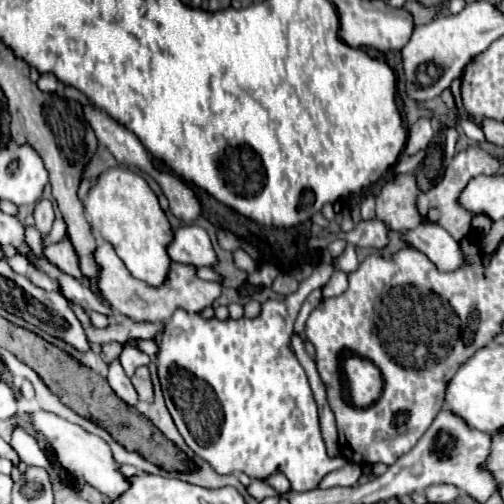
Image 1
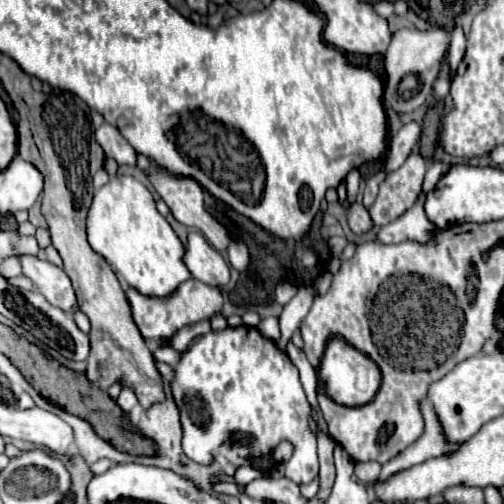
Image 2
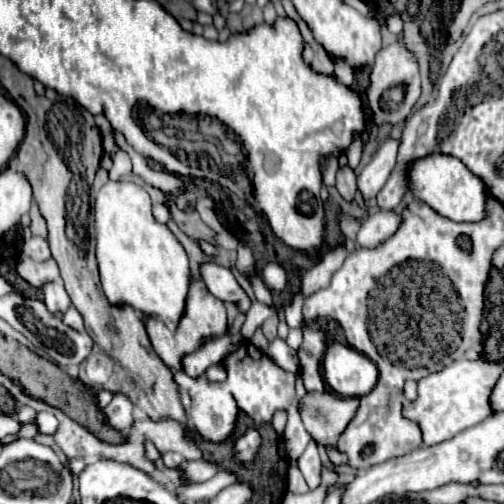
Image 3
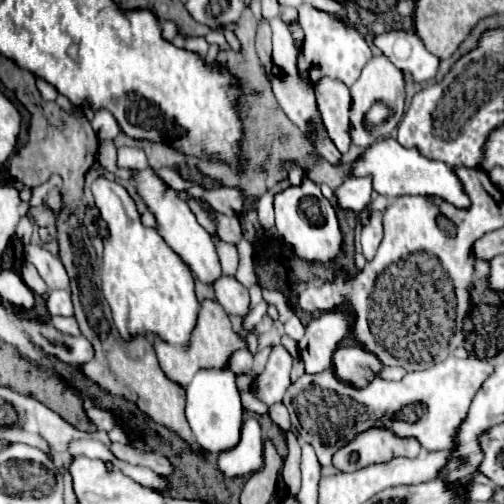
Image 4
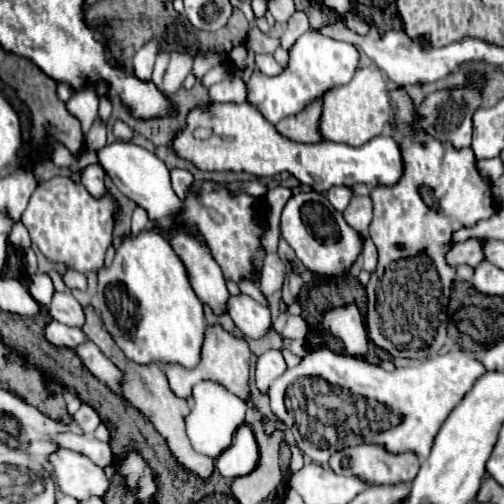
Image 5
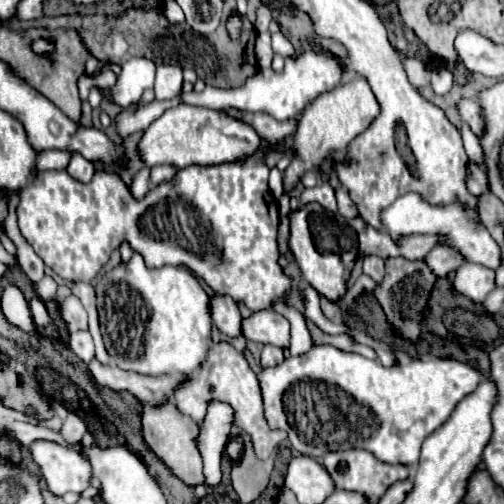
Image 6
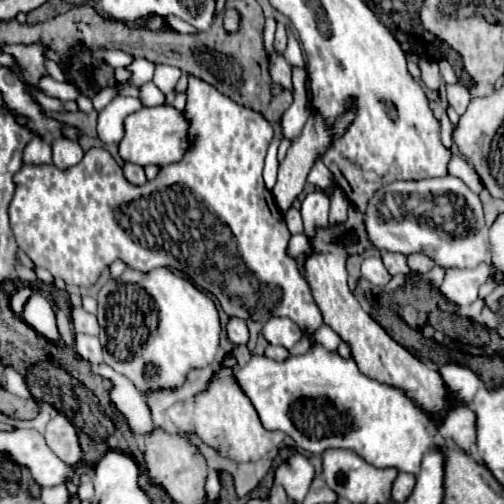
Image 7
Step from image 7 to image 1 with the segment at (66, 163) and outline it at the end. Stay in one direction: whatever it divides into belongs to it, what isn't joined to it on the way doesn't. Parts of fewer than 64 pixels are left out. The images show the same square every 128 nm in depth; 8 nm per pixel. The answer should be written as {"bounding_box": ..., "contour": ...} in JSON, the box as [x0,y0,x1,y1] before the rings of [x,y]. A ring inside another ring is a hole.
{"bounding_box":[84,166,172,286],"contour":[[[120,166],[104,170],[84,198],[84,210],[94,234],[114,246],[132,276],[148,282],[150,286],[160,286],[164,282],[170,266],[166,246],[172,240],[172,230],[156,194],[138,172]]]}

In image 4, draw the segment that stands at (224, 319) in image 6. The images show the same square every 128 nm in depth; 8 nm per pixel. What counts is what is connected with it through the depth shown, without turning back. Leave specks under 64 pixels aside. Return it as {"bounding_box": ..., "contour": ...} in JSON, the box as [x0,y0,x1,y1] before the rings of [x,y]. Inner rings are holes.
{"bounding_box":[134,168,222,282],"contour":[[[150,168],[148,170],[138,170],[138,176],[136,176],[134,184],[136,184],[140,196],[144,198],[144,202],[148,204],[148,208],[154,212],[154,216],[158,220],[158,232],[164,236],[164,240],[168,242],[168,246],[176,254],[180,254],[180,258],[184,260],[184,264],[202,282],[214,282],[222,274],[220,262],[218,262],[218,254],[216,254],[216,248],[214,248],[214,244],[210,240],[210,234],[196,222],[194,214],[188,208],[188,204],[184,200],[180,200],[176,196],[176,192],[170,190]]]}

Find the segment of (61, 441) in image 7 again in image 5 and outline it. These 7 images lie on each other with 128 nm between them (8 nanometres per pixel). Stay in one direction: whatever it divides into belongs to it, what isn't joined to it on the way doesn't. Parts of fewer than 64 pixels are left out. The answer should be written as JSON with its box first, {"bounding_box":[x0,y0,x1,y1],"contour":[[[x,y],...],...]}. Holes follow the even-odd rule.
{"bounding_box":[74,404,100,434],"contour":[[[82,404],[82,406],[80,406],[80,410],[74,414],[74,420],[82,426],[82,430],[84,430],[86,434],[94,432],[94,430],[98,428],[98,424],[100,424],[100,416],[98,416],[96,410],[94,410],[92,406],[88,406],[88,404]]]}

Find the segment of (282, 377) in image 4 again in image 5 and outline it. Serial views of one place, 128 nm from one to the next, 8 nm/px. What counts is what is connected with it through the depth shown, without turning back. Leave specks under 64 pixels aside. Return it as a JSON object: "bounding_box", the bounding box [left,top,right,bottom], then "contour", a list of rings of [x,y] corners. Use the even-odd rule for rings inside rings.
{"bounding_box":[256,350,286,394],"contour":[[[268,350],[262,356],[258,356],[256,362],[256,388],[262,394],[268,394],[268,388],[276,378],[280,378],[286,372],[286,362],[278,350]]]}

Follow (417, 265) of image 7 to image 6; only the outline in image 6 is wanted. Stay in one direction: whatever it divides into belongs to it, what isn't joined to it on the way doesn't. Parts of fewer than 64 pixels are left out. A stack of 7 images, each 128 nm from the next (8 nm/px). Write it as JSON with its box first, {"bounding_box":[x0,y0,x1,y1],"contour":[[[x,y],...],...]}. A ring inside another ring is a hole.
{"bounding_box":[426,246,466,278],"contour":[[[436,246],[428,256],[426,256],[428,266],[434,270],[436,276],[444,278],[448,272],[460,268],[466,260],[464,256],[460,256],[460,252],[456,252],[456,248],[452,246]]]}

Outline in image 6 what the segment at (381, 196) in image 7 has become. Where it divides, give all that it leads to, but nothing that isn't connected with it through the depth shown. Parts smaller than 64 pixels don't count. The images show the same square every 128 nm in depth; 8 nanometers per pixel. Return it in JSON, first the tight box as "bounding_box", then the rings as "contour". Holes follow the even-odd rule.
{"bounding_box":[382,194,502,270],"contour":[[[404,194],[390,208],[382,212],[382,224],[386,226],[386,230],[390,232],[394,240],[400,236],[408,236],[408,234],[440,234],[446,238],[444,244],[458,248],[468,262],[484,264],[492,270],[502,266],[502,254],[500,254],[500,246],[496,244],[496,240],[488,234],[478,214],[474,210],[462,208],[460,204],[438,208],[438,206],[430,206],[424,200],[420,200],[418,194]]]}

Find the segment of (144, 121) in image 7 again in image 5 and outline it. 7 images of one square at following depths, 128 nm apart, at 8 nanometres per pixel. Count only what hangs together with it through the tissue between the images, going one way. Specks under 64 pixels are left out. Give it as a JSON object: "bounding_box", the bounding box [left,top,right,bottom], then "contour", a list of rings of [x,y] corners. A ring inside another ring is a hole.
{"bounding_box":[174,102,404,192],"contour":[[[214,102],[210,108],[192,110],[188,114],[188,128],[174,140],[174,152],[200,170],[210,172],[232,170],[270,178],[280,172],[290,172],[296,180],[300,180],[300,184],[310,186],[316,192],[326,192],[328,188],[342,184],[352,186],[358,182],[370,188],[392,186],[400,182],[400,176],[404,176],[400,144],[390,134],[376,136],[360,148],[334,142],[298,144],[280,136],[280,132],[276,132],[276,128],[260,114],[260,110],[252,102]]]}

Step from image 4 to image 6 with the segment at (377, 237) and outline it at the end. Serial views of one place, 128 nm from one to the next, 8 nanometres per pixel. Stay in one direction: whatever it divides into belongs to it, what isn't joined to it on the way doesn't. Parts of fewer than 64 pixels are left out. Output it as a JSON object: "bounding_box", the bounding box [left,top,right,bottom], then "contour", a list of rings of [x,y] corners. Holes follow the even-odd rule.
{"bounding_box":[364,256,384,282],"contour":[[[378,256],[364,258],[364,274],[368,274],[374,282],[380,282],[384,276],[384,260]]]}

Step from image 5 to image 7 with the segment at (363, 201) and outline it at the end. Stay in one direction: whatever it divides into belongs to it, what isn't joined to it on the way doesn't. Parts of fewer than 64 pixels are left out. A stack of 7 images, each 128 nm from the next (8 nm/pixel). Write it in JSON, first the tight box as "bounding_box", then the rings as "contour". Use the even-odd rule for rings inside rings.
{"bounding_box":[330,186,350,224],"contour":[[[334,186],[334,190],[332,190],[332,206],[330,206],[330,224],[344,222],[346,214],[348,214],[348,208],[350,208],[350,202],[344,196],[342,188]]]}

